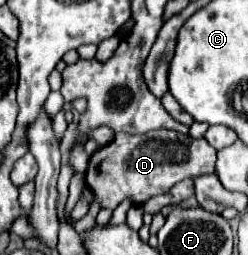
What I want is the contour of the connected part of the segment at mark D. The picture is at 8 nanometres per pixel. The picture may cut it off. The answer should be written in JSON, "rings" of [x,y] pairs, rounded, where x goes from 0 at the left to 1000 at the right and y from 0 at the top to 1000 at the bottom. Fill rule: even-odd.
{"rings":[[[633,506],[577,529],[472,522],[440,569],[399,576],[367,608],[359,655],[343,671],[343,718],[399,812],[464,820],[496,780],[528,780],[536,804],[577,804],[601,773],[673,757],[706,718],[738,710],[746,694],[786,702],[867,671],[867,584],[827,545],[794,545],[770,569],[585,569],[714,553],[722,522],[681,506]]]}

